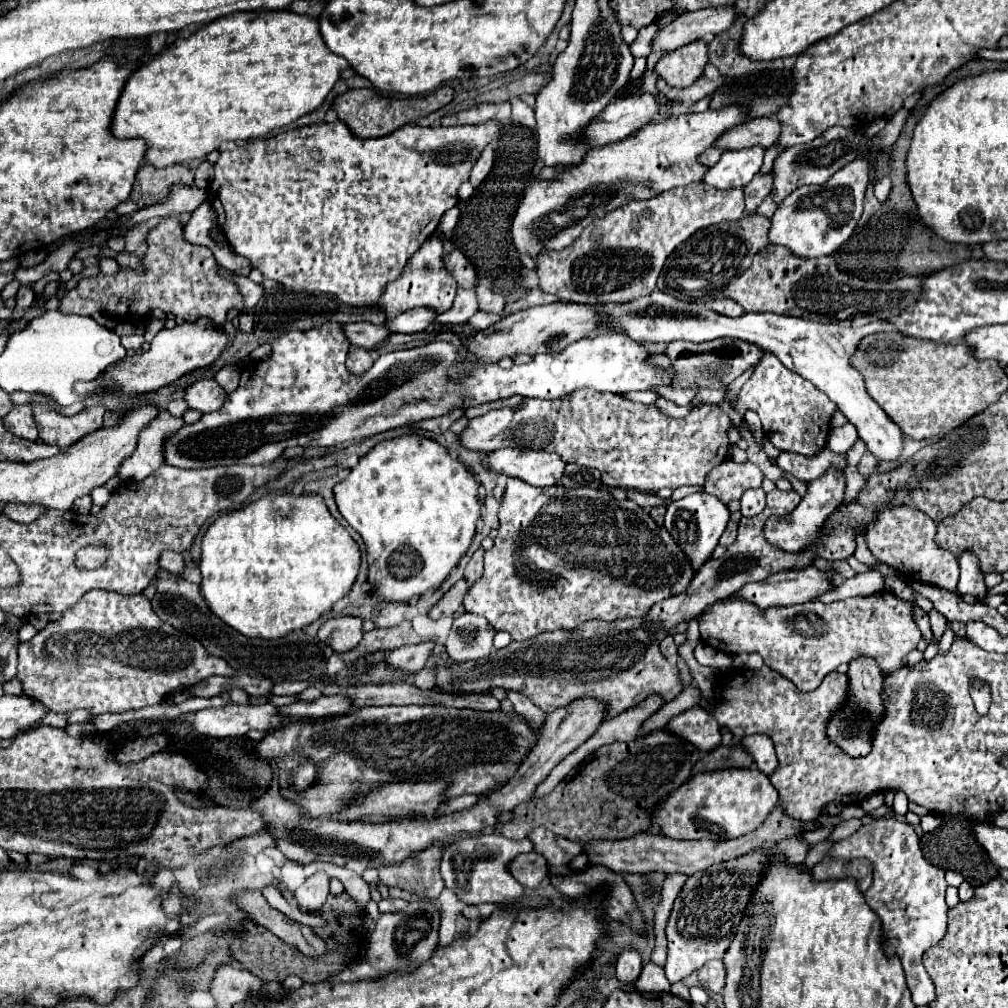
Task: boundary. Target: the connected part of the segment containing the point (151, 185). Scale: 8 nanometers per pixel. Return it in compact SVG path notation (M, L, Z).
M149 163L141 165L133 183L133 191L125 203L115 207L119 215L131 215L145 205L155 205L169 195L169 187L173 183L193 185L193 175L185 165L169 165L165 169L157 169Z

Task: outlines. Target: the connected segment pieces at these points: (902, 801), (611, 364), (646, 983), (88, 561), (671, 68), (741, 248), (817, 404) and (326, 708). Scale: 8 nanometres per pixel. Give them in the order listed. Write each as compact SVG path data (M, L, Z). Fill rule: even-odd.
M898 791L893 799L893 811L899 815L905 815L908 811L909 800L905 793Z
M329 321L319 327L307 331L285 331L273 341L273 353L267 361L249 363L241 371L241 381L235 391L227 395L225 405L219 411L205 413L197 423L183 425L171 437L167 437L163 445L163 457L167 465L181 467L181 469L205 469L215 465L233 465L233 463L247 463L247 465L263 465L273 463L277 457L283 455L287 447L335 447L359 441L363 437L371 437L375 433L383 433L407 423L417 423L431 417L441 417L453 409L467 409L499 399L507 399L511 395L523 397L537 397L537 399L565 399L575 389L589 387L595 391L609 391L609 393L625 393L625 391L645 391L653 385L665 387L671 385L673 371L663 367L649 365L647 349L619 333L601 331L591 337L579 339L565 347L559 353L541 353L527 365L515 365L513 369L501 369L499 365L485 365L476 369L469 379L453 381L447 379L447 371L457 359L467 357L467 349L447 341L431 341L423 347L393 351L381 355L373 371L355 377L345 371L345 357L351 343L345 339L343 323Z
M647 961L643 967L643 973L637 981L637 989L639 991L669 991L669 981L665 977L665 971L661 965Z
M101 545L101 547L83 547L81 551L77 551L77 567L97 569L99 565L105 563L107 557L109 557L109 549L105 545Z
M693 41L687 47L679 47L677 51L663 55L657 61L655 71L669 87L685 89L693 85L695 79L701 77L705 65L707 65L707 43Z
M749 215L741 217L737 223L721 223L707 227L707 231L699 235L699 239L687 239L665 261L661 277L665 277L665 281L667 277L671 277L671 287L661 289L681 301L711 303L725 291L725 287L729 287L729 283L737 275L743 275L749 269L753 255L769 245L769 223L771 219L763 215ZM729 235L733 235L733 239L729 239Z
M763 353L757 369L743 385L737 399L731 407L743 417L747 409L755 411L763 423L765 437L779 451L799 453L805 457L817 455L827 445L827 435L831 429L831 417L837 411L837 405L819 391L811 381L789 371L773 353Z
M329 695L329 697L319 697L317 701L299 701L281 707L285 715L291 715L293 719L301 717L329 717L329 715L343 715L349 713L353 705L353 699L347 699L345 695Z

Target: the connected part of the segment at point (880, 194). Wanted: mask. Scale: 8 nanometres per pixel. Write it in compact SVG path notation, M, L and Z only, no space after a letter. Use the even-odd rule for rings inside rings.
M883 177L881 181L875 183L875 197L877 197L881 203L887 199L889 191L891 191L891 179L889 179L889 177Z

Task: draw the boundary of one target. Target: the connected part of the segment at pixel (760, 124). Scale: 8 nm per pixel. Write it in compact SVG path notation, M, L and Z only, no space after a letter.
M759 117L759 119L749 119L743 125L731 127L731 131L725 131L713 147L723 149L723 151L733 151L733 149L743 149L743 147L771 147L777 143L777 135L781 131L779 121L771 117Z

